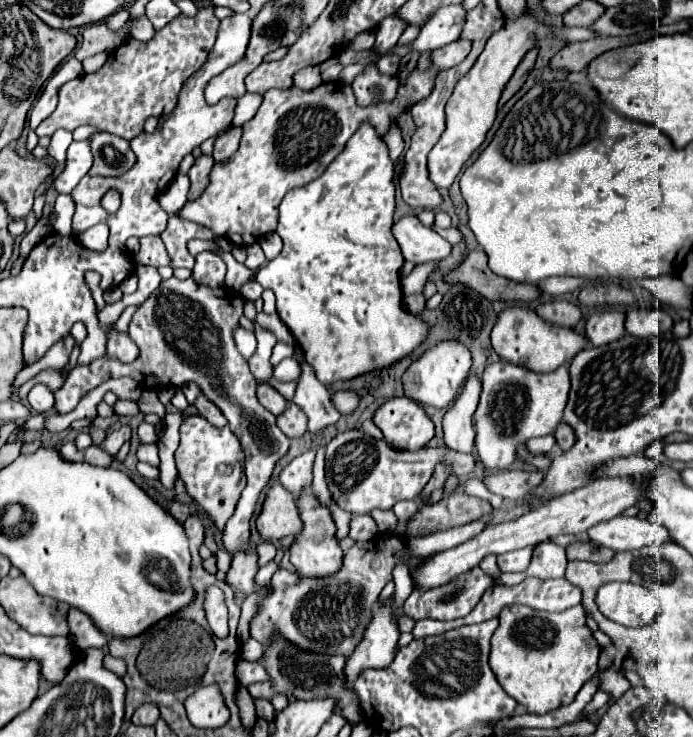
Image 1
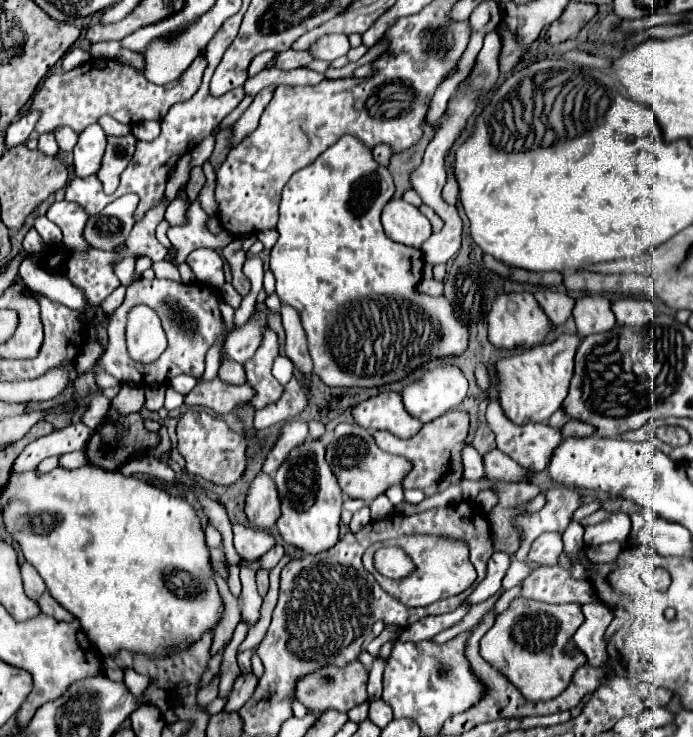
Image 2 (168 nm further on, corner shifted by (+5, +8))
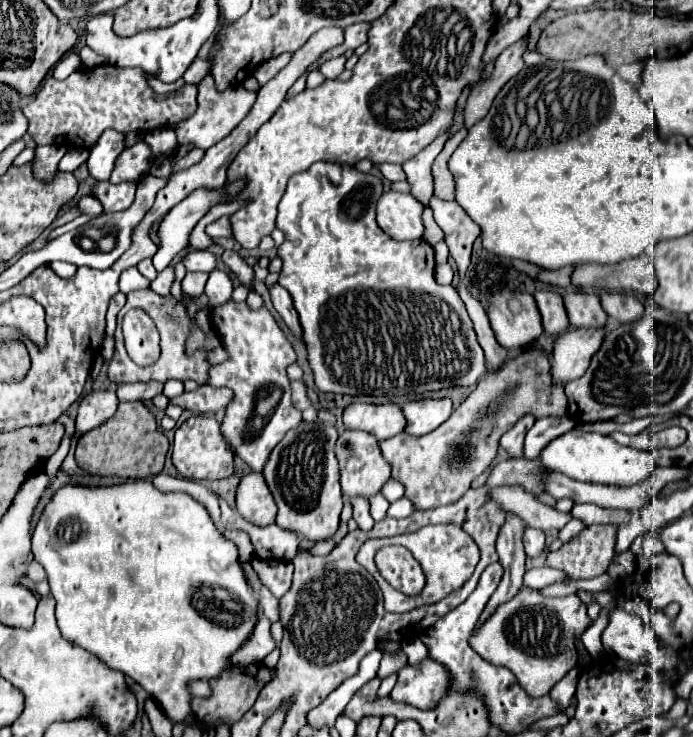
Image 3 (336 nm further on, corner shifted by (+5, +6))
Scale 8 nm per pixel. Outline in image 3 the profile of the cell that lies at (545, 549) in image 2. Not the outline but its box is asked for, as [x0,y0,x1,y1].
[524,528,546,558]

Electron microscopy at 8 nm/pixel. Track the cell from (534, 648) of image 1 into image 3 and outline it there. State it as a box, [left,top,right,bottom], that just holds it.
[468,586,592,698]

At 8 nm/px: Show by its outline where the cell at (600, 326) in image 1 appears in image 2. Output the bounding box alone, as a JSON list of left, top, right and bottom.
[574,296,616,338]

